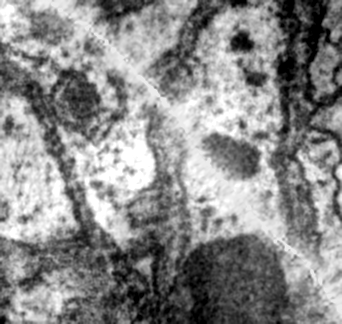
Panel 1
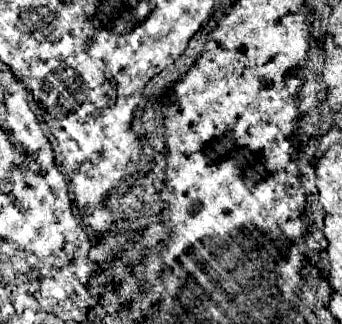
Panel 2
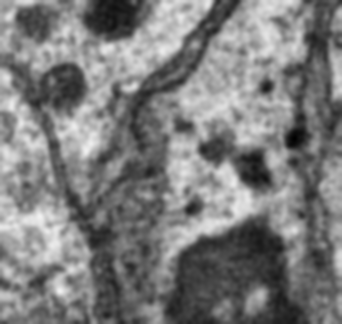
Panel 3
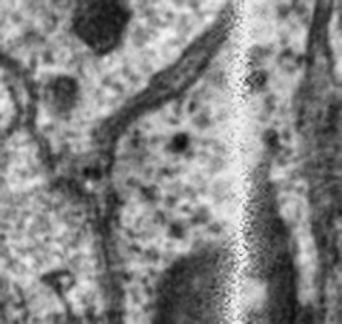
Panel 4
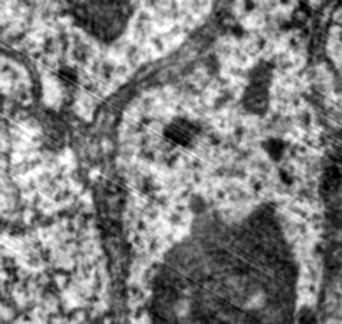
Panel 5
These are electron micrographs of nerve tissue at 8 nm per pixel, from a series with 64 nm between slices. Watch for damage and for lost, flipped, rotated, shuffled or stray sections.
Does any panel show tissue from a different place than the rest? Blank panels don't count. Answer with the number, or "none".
none

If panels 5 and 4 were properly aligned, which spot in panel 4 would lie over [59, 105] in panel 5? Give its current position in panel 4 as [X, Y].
[56, 122]

